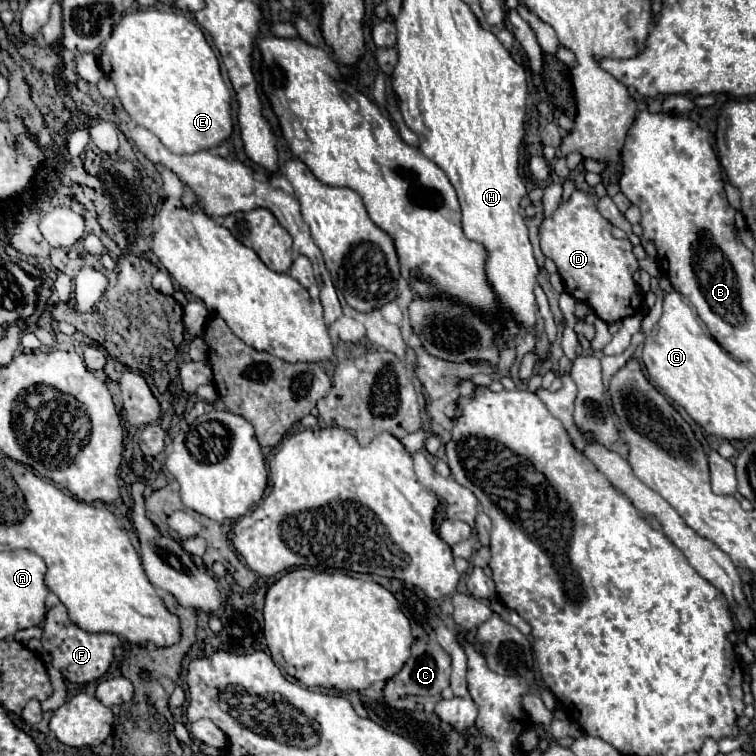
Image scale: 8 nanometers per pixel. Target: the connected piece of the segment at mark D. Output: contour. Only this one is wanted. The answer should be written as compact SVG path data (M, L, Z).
M576 190L566 204L560 204L550 218L540 226L540 246L544 256L552 258L566 284L566 292L588 304L604 322L618 322L642 310L642 294L638 292L632 274L638 270L638 260L632 254L630 240L616 240L610 234L612 224L596 210L598 198Z

